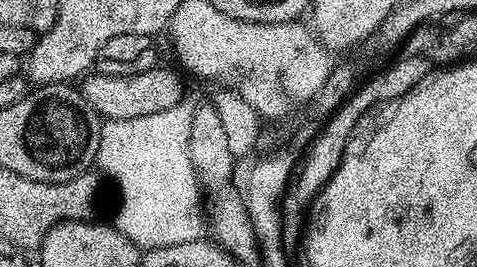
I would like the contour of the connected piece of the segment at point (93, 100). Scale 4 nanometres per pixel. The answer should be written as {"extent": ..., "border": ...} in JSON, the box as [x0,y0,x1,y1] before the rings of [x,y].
{"extent":[80,66,184,121],"border":[[[155,66],[144,70],[144,74],[131,76],[90,74],[81,81],[80,91],[82,97],[97,110],[103,121],[144,118],[144,114],[160,114],[172,106],[183,103],[184,100],[181,78],[172,69],[162,67]]]}

